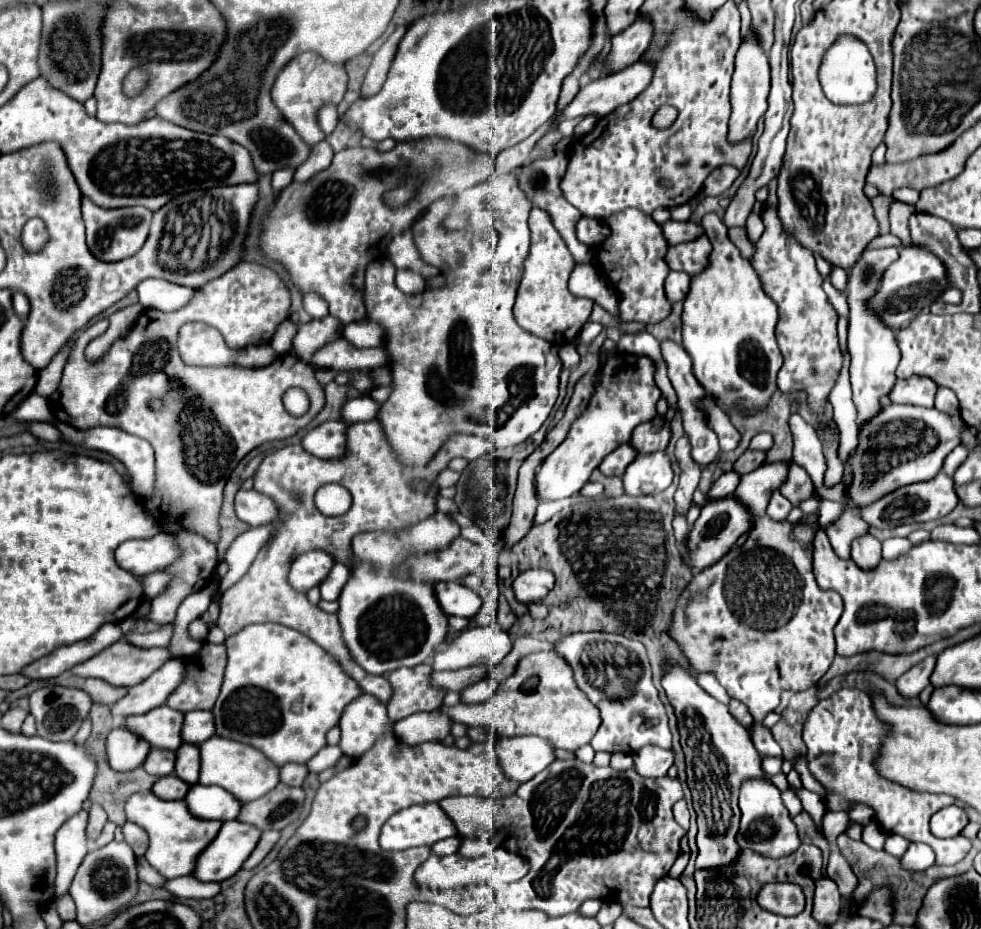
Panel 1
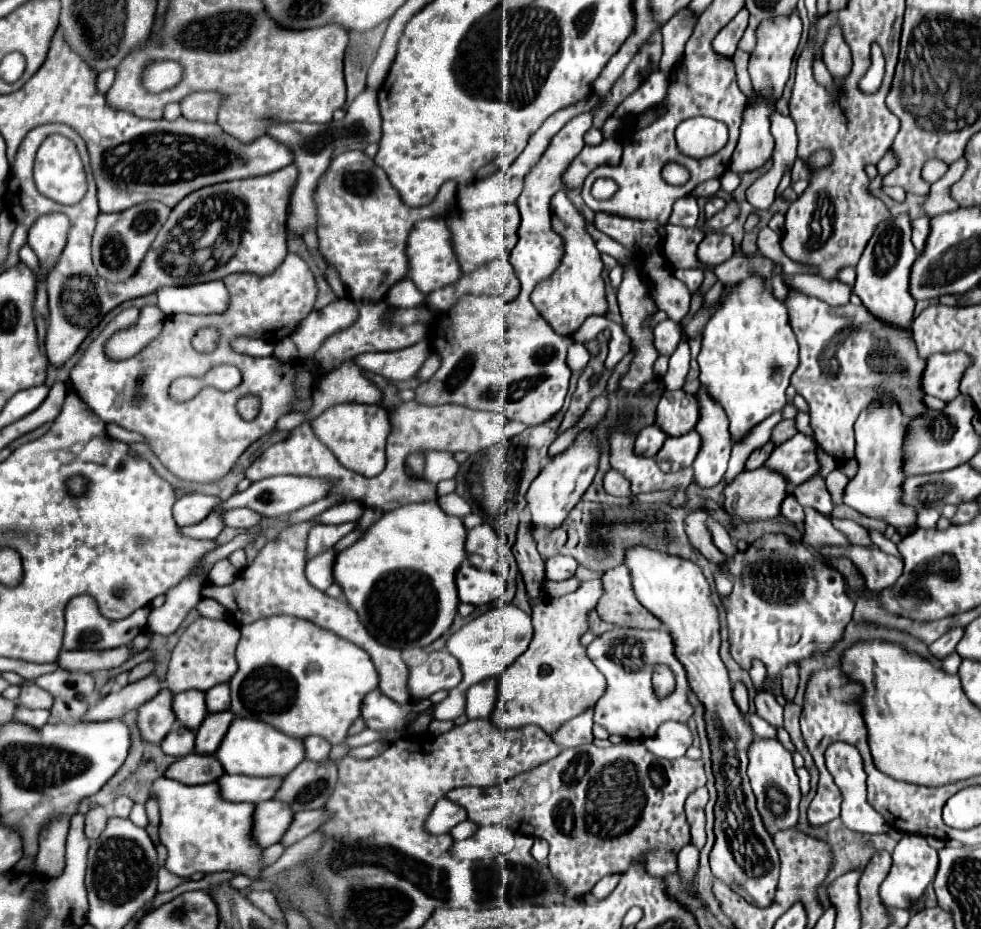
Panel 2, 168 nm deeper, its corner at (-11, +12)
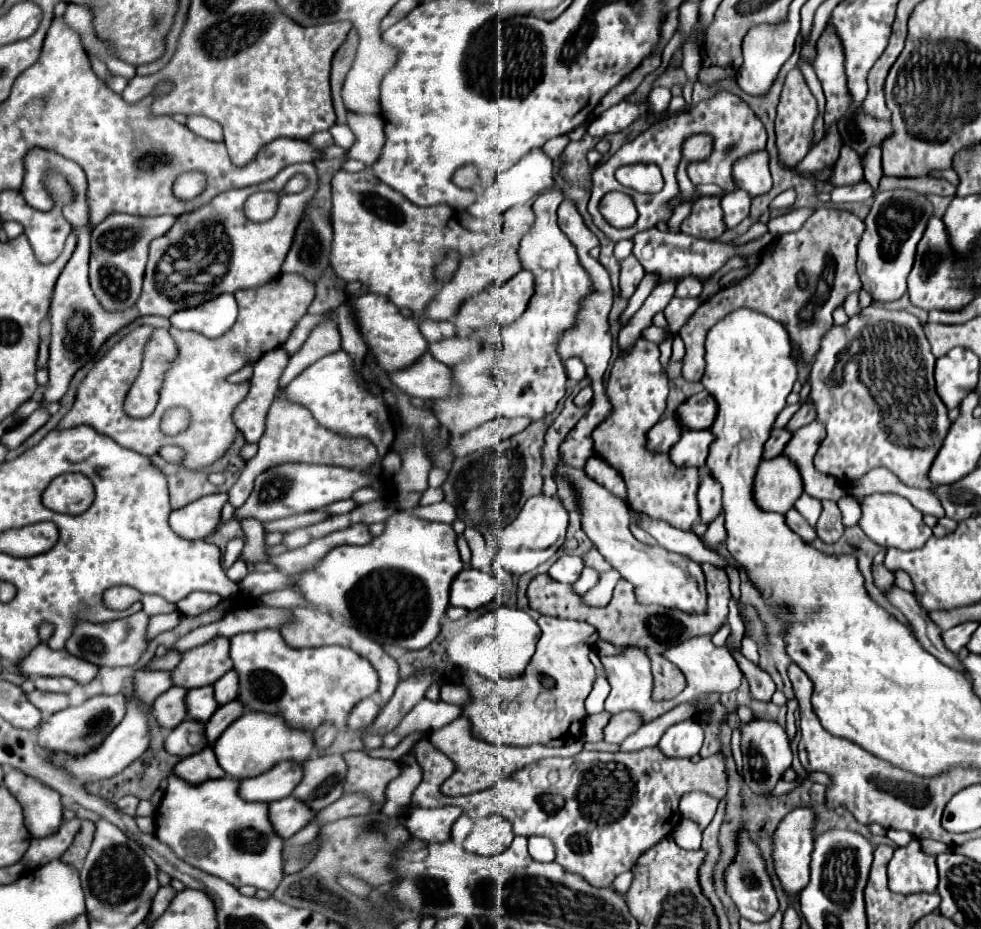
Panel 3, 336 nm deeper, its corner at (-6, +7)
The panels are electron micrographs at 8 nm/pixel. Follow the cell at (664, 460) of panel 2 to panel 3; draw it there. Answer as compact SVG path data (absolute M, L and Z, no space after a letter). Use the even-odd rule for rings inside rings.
M710 429L704 431L684 431L680 443L676 443L676 447L672 447L670 451L670 459L678 465L678 467L704 467L706 457L708 457L708 449L712 445L712 441L716 439L716 435Z

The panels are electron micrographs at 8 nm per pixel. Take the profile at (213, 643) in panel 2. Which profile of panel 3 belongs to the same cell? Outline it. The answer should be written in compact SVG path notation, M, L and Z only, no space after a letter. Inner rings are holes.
M216 637L200 647L194 647L182 655L180 665L172 671L174 686L188 690L216 683L226 671L232 669L228 655L230 639Z

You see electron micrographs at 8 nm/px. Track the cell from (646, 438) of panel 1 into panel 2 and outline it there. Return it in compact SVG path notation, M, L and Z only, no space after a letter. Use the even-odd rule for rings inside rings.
M665 390L657 406L655 424L669 436L683 436L693 430L699 420L699 404L695 396L683 390Z

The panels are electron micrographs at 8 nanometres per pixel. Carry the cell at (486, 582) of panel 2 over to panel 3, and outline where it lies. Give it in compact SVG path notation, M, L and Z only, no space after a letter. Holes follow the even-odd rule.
M464 569L456 575L450 587L450 605L478 609L488 605L498 595L498 583L492 575L478 569Z

